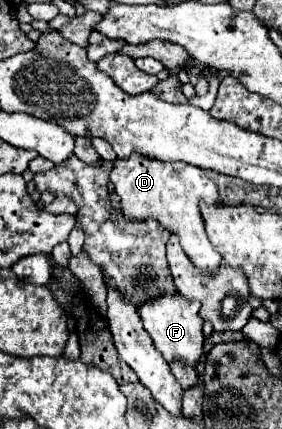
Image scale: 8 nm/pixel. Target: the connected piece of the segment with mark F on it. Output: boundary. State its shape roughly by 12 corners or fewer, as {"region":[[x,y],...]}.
{"region":[[165,295],[139,307],[167,363],[203,359],[199,303]]}

